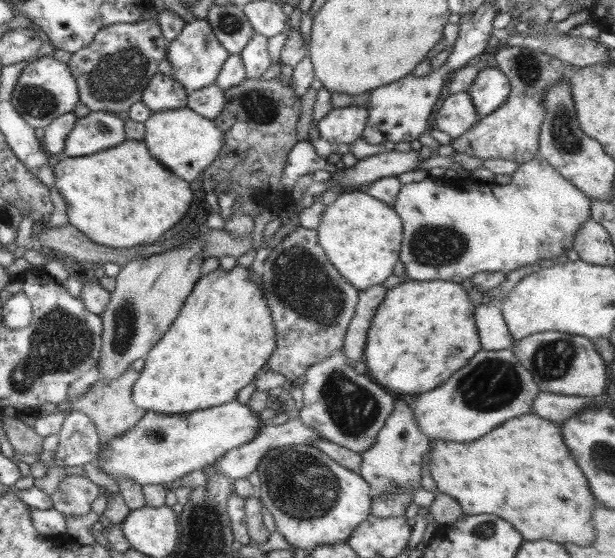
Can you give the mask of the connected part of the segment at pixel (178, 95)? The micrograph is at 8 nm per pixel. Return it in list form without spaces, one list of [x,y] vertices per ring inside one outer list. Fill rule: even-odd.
[[[156,73],[143,90],[143,102],[152,112],[177,110],[188,104],[188,92],[171,75]]]

